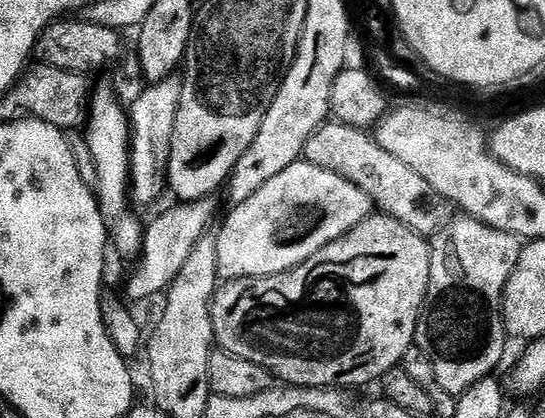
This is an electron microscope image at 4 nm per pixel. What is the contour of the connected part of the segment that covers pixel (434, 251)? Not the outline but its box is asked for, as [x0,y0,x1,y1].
[417,215,521,395]

